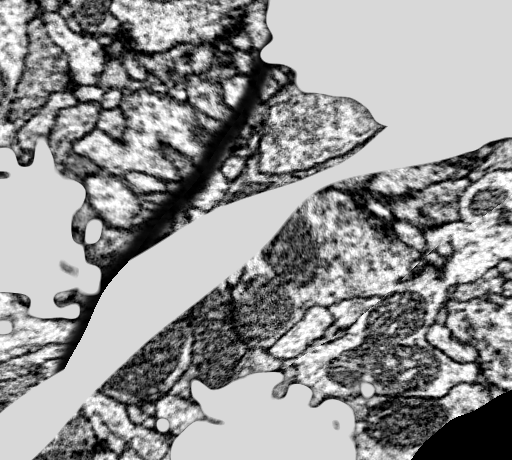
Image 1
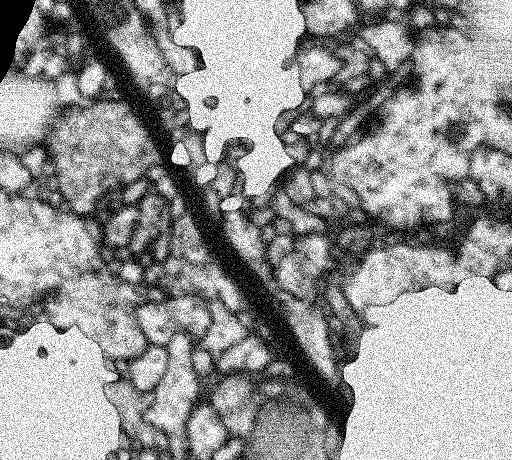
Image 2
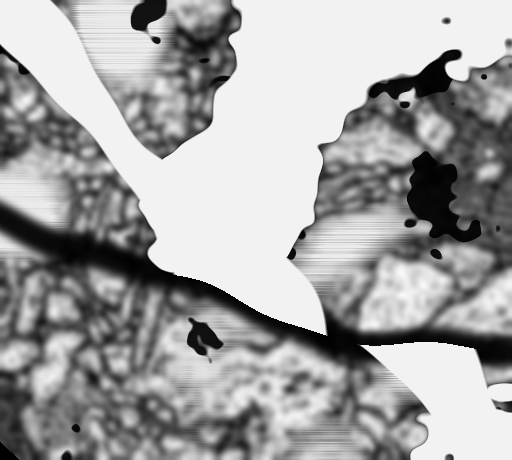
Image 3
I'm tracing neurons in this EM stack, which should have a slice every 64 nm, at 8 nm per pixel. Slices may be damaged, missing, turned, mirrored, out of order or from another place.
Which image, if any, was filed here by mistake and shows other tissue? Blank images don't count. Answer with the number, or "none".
1

